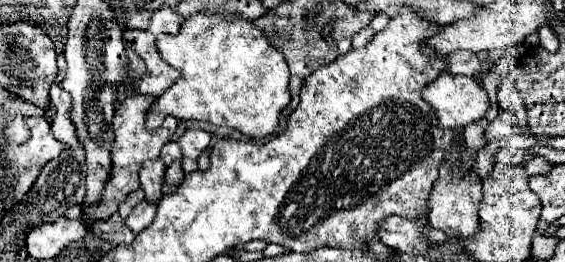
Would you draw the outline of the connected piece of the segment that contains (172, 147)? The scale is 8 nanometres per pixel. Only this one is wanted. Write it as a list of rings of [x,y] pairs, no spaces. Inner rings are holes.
[[[167,142],[167,144],[163,146],[163,150],[161,150],[161,160],[165,162],[165,166],[169,166],[171,162],[181,160],[181,158],[183,158],[183,154],[181,154],[181,148],[179,148],[177,142]]]

